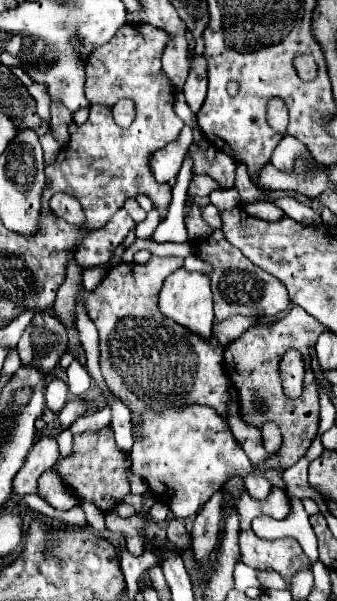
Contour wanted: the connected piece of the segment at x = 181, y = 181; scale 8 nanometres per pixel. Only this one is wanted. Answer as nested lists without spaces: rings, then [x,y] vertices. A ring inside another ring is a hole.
[[[186,154],[184,164],[176,176],[176,186],[172,188],[172,201],[167,217],[150,236],[156,242],[183,243],[189,240],[184,222],[184,200],[188,198],[188,184],[192,180],[192,156]]]

